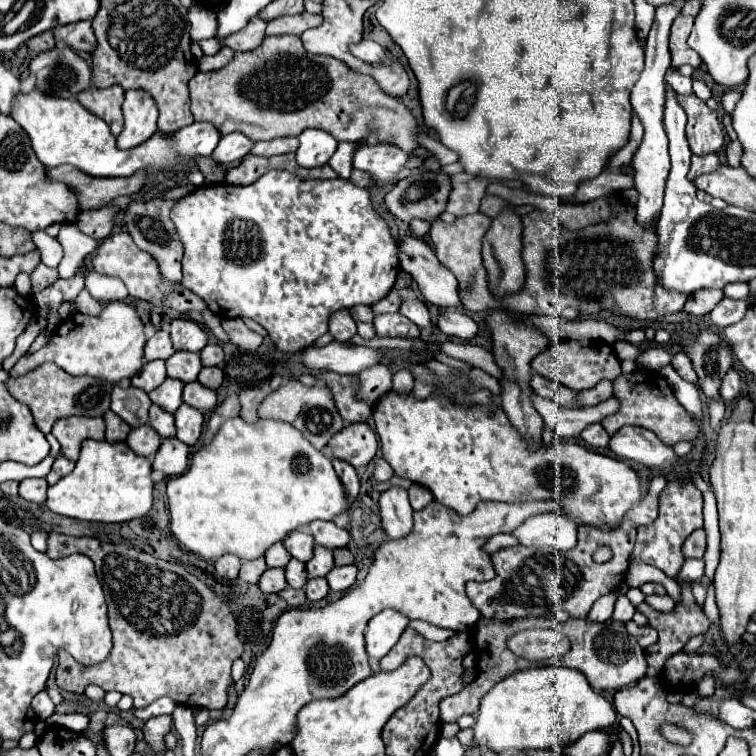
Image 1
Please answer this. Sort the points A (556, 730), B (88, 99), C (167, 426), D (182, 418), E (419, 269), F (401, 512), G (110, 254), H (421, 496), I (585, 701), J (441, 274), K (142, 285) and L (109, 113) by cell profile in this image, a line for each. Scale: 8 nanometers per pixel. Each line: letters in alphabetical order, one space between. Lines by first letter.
A I
B L
C
D
E J
F
G K
H

